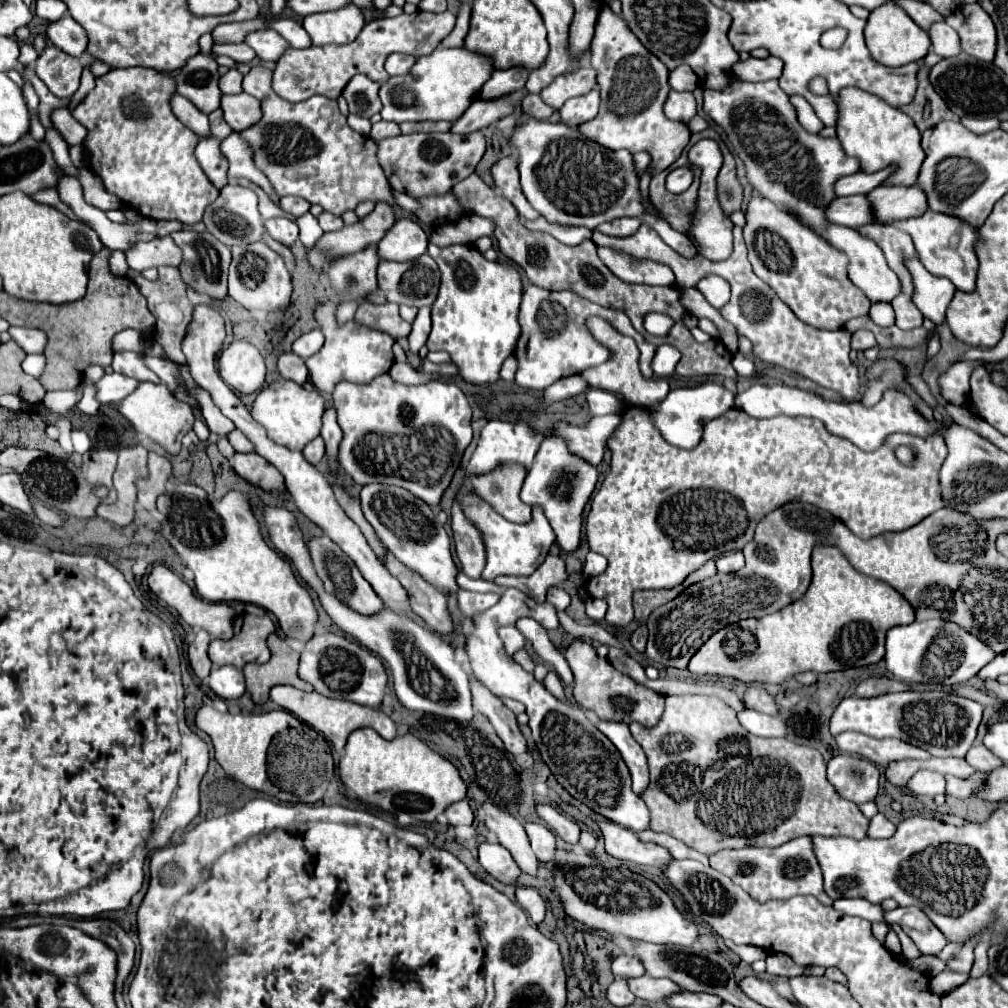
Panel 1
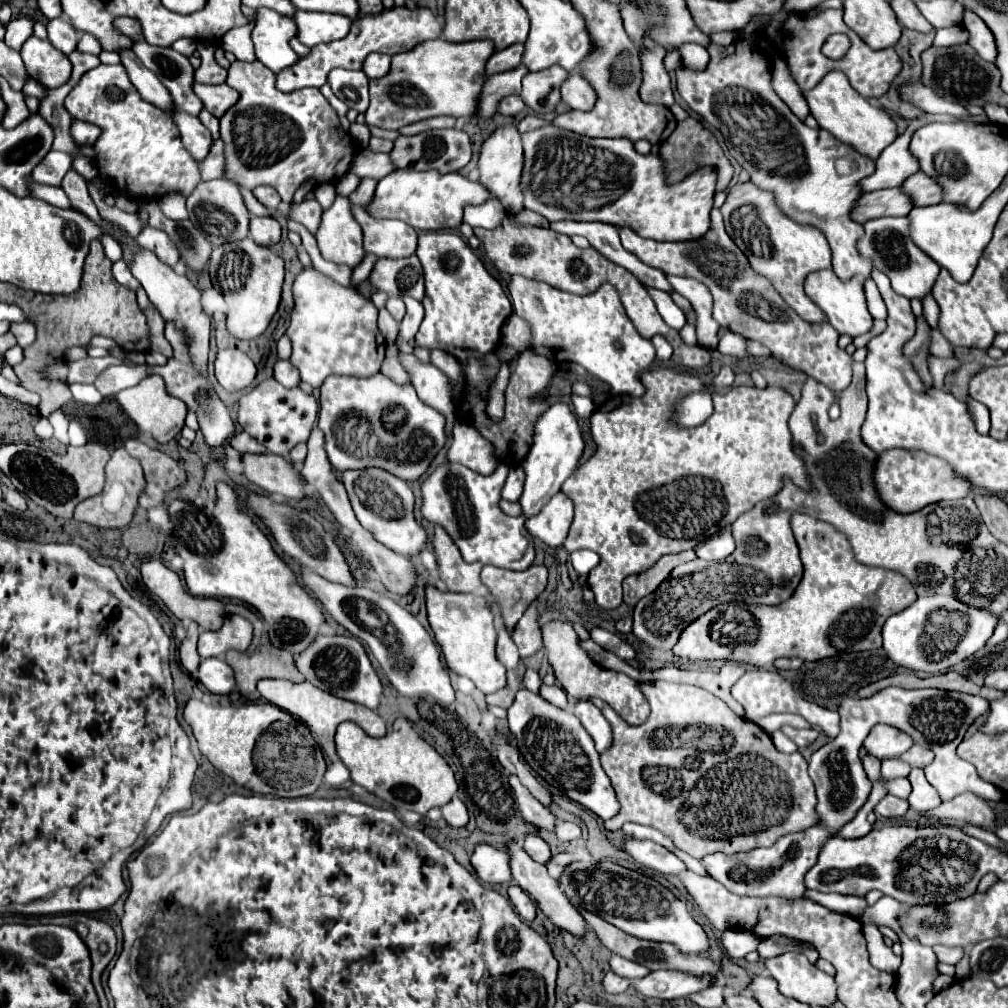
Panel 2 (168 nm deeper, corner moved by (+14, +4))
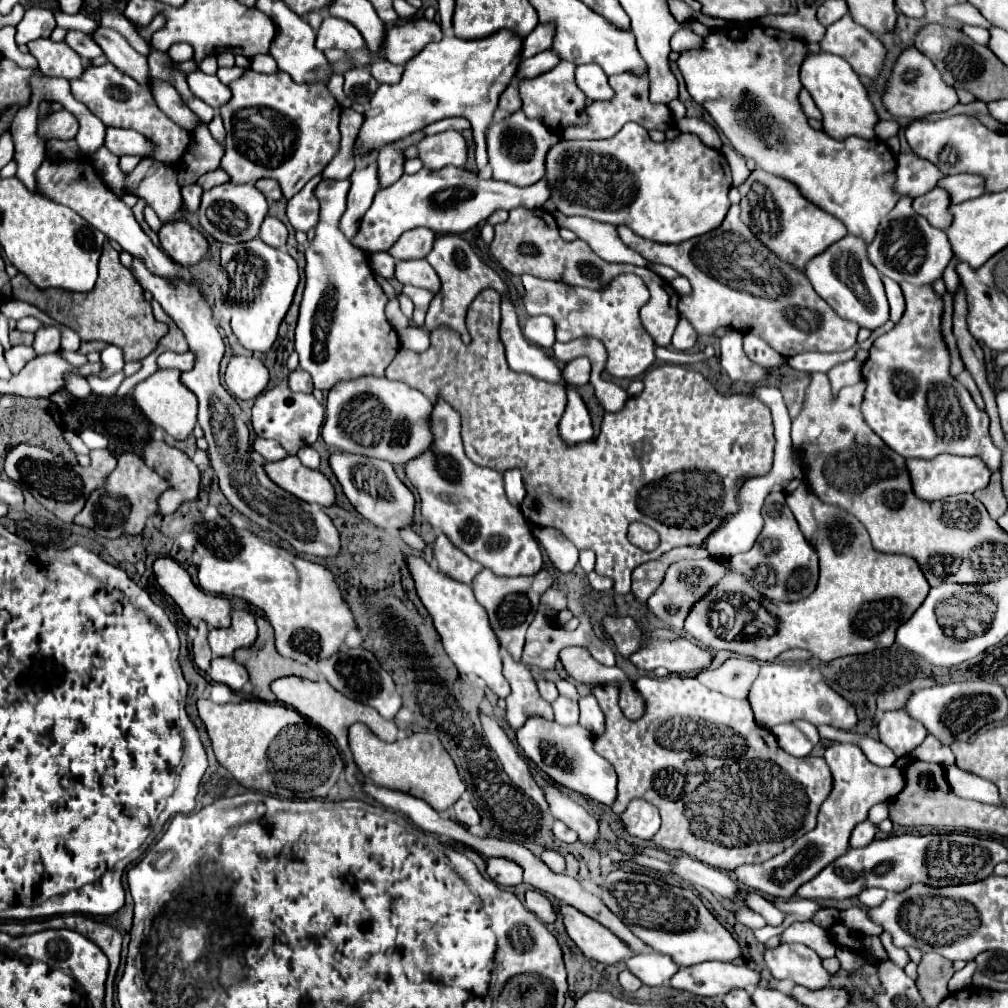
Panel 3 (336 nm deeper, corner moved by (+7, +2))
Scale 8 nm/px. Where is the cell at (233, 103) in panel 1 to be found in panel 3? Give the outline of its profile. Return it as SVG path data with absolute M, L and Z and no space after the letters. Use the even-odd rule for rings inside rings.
M194 71L188 75L188 85L190 85L190 91L198 99L202 99L204 103L208 103L214 109L220 109L222 105L226 105L232 99L230 87L220 83L220 79L216 75L206 75L202 71Z

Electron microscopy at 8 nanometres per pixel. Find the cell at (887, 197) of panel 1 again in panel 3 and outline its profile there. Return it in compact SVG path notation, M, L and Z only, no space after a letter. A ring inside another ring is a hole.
M952 175L938 181L938 187L948 191L950 203L962 203L974 197L980 197L984 193L984 183L980 177L974 175Z

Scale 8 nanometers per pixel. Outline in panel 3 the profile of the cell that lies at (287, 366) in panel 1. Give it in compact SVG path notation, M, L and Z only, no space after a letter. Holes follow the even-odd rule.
M296 369L296 371L292 371L290 373L290 377L288 377L288 383L290 383L290 389L294 391L294 393L312 393L312 379L310 379L310 375L306 373L306 371L302 371L302 369Z

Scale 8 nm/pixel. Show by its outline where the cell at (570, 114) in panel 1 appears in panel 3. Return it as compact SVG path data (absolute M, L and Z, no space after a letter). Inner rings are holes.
M594 63L576 67L576 85L588 101L610 101L614 97L606 73Z

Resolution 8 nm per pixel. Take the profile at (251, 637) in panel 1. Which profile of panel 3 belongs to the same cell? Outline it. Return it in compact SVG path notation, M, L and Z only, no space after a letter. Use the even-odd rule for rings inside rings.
M234 611L228 629L212 629L208 643L214 655L230 657L240 647L250 647L256 641L256 623L248 611Z

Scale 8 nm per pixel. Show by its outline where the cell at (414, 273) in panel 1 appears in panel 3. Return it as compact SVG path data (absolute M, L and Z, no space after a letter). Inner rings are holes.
M420 259L420 261L396 261L394 277L402 285L422 287L422 289L428 289L432 293L438 293L438 289L440 289L440 279L438 279L436 271L424 259Z

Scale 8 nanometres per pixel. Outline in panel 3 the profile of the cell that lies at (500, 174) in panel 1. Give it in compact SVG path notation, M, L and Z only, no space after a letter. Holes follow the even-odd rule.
M516 111L508 119L492 123L486 141L490 155L488 159L494 169L492 177L498 181L512 183L516 187L528 187L544 177L544 159L552 143L558 141L558 135L554 135L540 119L530 119L524 115L524 111Z

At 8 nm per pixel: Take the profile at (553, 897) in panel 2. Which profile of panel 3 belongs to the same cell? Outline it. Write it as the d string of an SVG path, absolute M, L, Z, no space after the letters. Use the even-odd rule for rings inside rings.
M560 903L558 913L566 925L570 939L582 949L582 953L600 963L616 963L632 955L624 941L620 941L612 931L590 919L588 915L580 913L578 909Z

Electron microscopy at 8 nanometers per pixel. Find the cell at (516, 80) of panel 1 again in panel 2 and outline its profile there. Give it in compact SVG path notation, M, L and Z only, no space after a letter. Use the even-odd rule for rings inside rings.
M513 45L513 47L507 47L503 51L493 53L493 57L487 61L485 73L495 75L495 73L503 73L503 71L517 67L521 63L521 53L525 53L523 45Z

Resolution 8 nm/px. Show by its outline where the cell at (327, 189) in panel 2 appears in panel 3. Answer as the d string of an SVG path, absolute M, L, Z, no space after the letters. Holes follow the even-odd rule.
M342 179L342 181L322 181L314 191L320 201L320 223L316 225L316 239L306 249L306 267L304 267L306 285L296 325L296 353L300 355L300 369L312 375L314 387L320 391L330 391L338 381L348 381L362 375L384 377L386 367L400 351L398 335L384 315L388 299L382 287L376 283L366 255L358 247L348 243L346 237L338 231L338 219L344 213L348 189L350 179Z

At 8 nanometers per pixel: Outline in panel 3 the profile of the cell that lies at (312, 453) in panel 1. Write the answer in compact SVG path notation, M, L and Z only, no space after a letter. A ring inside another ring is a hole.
M302 447L298 451L298 459L310 469L318 469L318 465L320 465L320 457L318 457L316 449L312 449L312 447Z

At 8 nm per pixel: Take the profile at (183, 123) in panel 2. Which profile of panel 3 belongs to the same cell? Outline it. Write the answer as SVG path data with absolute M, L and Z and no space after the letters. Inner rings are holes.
M152 81L150 83L150 91L158 103L158 107L174 121L178 123L182 129L186 131L194 131L202 121L198 119L198 115L194 115L192 111L188 111L188 107L182 103L178 91L170 85L170 83L160 83L160 81Z

